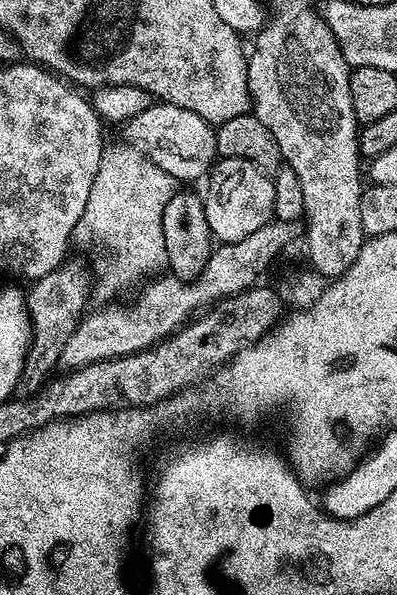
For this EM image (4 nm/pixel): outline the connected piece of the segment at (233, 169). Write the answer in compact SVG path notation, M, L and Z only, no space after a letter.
M221 158L211 168L205 185L206 193L204 192L202 197L204 215L208 219L211 234L219 242L229 243L248 239L252 231L260 231L260 227L267 225L274 217L273 180L244 159Z

